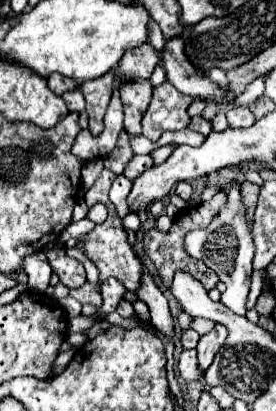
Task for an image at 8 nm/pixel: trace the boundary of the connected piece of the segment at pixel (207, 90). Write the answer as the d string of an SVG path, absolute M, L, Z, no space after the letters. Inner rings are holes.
M171 39L165 43L161 63L167 71L167 79L175 85L183 95L207 101L207 103L231 103L233 93L231 87L221 87L219 83L211 81L205 71L195 67L185 55L183 39Z

